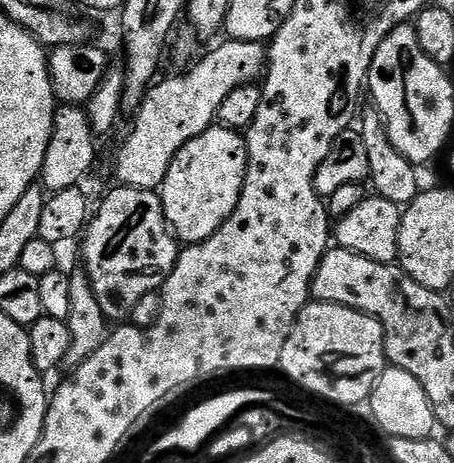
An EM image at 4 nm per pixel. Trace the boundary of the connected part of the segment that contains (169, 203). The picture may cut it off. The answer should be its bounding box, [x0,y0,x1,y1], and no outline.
[161,124,247,244]

